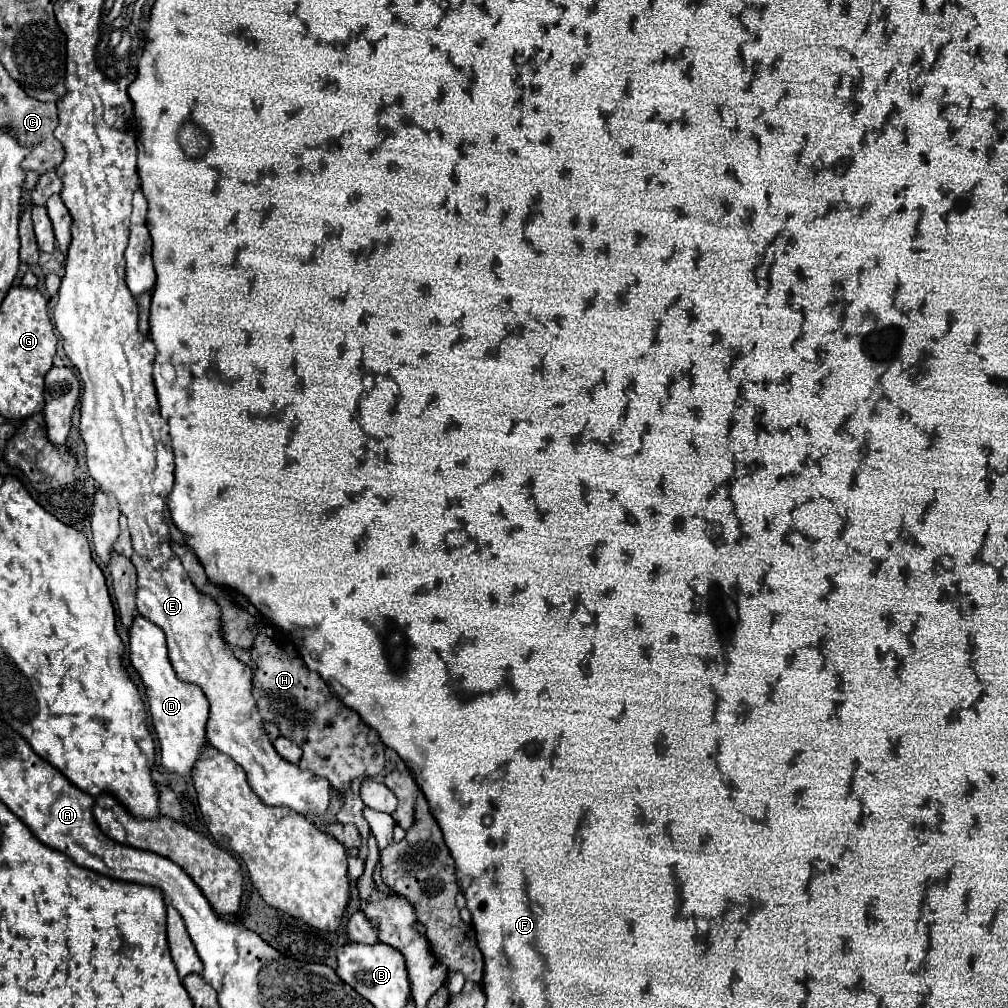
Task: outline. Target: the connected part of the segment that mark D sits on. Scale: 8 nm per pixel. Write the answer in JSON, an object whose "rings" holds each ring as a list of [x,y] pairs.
{"rings":[[[137,614],[129,632],[129,662],[141,674],[149,706],[149,720],[161,746],[161,764],[169,772],[189,776],[199,750],[205,748],[205,724],[209,718],[209,702],[199,686],[181,682],[169,662],[163,630]]]}

